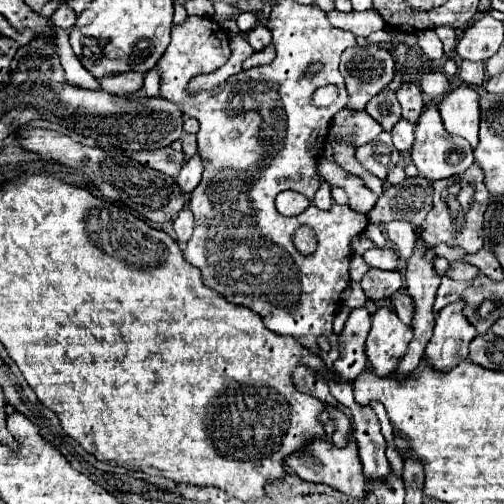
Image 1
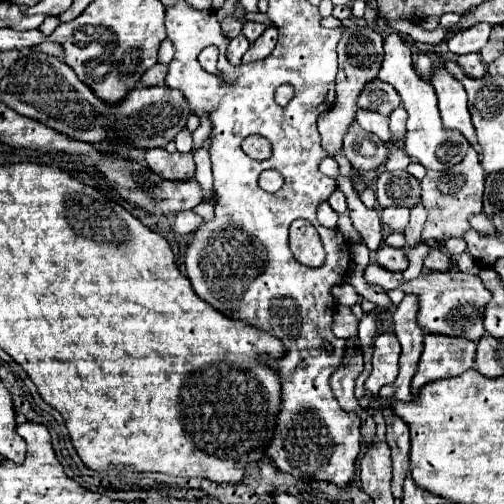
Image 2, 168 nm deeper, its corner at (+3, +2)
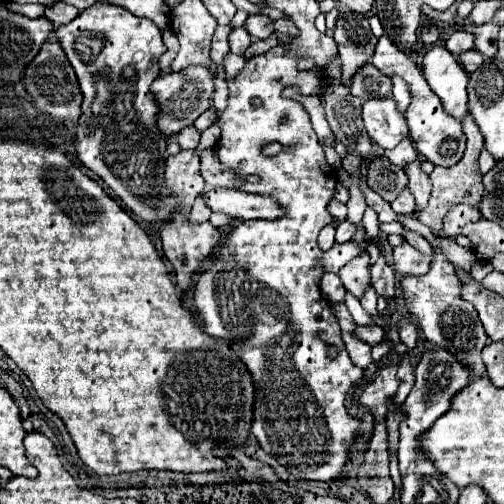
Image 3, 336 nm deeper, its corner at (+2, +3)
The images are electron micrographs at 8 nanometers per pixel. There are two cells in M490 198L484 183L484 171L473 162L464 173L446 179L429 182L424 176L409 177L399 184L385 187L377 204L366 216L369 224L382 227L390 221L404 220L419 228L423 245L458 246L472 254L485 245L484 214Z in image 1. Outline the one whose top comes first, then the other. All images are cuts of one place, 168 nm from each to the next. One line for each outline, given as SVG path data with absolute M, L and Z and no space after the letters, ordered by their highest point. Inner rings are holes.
M477 162L459 175L431 182L433 208L419 225L423 245L428 247L447 244L461 247L467 253L477 253L484 247L484 214L489 206L490 194L484 183L484 171Z
M424 176L409 177L399 184L387 186L375 207L366 214L369 224L384 226L390 221L404 220L419 227L433 208L433 188Z

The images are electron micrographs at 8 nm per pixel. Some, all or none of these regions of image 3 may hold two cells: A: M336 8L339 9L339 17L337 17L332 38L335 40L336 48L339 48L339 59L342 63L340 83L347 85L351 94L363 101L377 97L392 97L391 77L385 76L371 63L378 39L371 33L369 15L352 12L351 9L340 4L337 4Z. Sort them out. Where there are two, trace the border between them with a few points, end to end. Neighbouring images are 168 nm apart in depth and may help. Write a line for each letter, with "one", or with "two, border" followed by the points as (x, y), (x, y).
A: two, border (370, 62), (363, 63), (354, 72), (350, 78), (349, 86)

